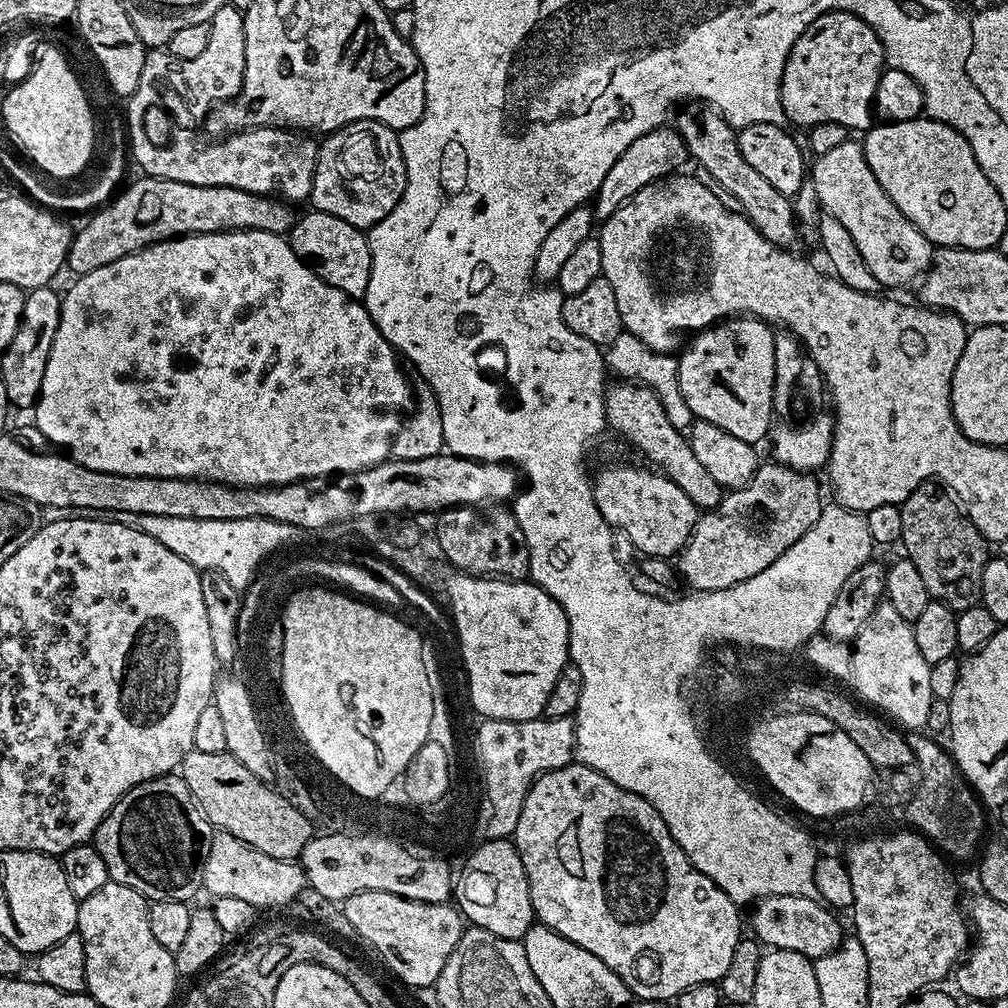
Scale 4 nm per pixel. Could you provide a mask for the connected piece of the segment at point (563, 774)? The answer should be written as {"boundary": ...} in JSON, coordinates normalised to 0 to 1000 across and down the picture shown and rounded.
{"boundary":[[[568,756],[560,762],[540,767],[528,777],[510,822],[510,836],[522,863],[531,912],[546,923],[558,927],[558,931],[577,938],[577,942],[585,942],[589,950],[597,950],[597,954],[601,954],[601,958],[605,958],[605,962],[609,962],[609,966],[613,966],[613,970],[621,974],[628,989],[635,992],[667,994],[673,986],[677,986],[677,982],[681,982],[681,978],[692,978],[692,974],[712,974],[716,966],[720,966],[720,961],[724,959],[724,950],[728,950],[728,942],[736,932],[735,902],[707,873],[700,871],[700,867],[696,867],[684,855],[673,835],[669,835],[661,815],[657,815],[653,804],[649,804],[649,800],[645,800],[641,792],[625,784],[617,784],[617,780],[605,776],[605,772],[601,772],[593,764]]]}

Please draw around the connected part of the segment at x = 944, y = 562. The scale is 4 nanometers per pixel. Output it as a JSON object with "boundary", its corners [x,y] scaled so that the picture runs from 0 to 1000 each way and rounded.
{"boundary":[[[918,478],[897,495],[893,509],[893,540],[901,547],[899,554],[911,563],[924,594],[947,608],[969,602],[974,589],[974,565],[982,554],[982,540],[966,522],[949,493],[932,479]]]}

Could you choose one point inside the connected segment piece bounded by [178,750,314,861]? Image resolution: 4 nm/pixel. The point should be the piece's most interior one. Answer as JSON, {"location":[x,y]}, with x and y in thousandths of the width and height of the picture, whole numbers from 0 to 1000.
{"location":[232,794]}

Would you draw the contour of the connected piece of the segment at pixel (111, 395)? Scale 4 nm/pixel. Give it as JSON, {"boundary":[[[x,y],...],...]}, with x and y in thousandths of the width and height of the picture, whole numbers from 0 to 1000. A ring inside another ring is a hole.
{"boundary":[[[244,228],[243,230],[177,234],[173,238],[163,238],[160,242],[150,242],[148,246],[129,252],[125,256],[117,256],[117,260],[109,260],[109,264],[97,264],[97,268],[89,268],[89,272],[74,275],[70,280],[72,281],[71,287],[67,291],[64,289],[60,299],[58,331],[54,331],[54,343],[50,343],[50,355],[46,355],[46,371],[42,371],[42,387],[34,402],[34,410],[36,409],[34,423],[46,434],[49,440],[57,445],[65,446],[66,451],[76,456],[81,462],[89,466],[122,472],[205,476],[211,480],[226,480],[230,484],[273,484],[275,480],[291,480],[294,476],[329,474],[334,470],[357,468],[361,464],[371,463],[372,460],[380,460],[386,455],[389,447],[389,435],[399,420],[397,409],[404,410],[411,397],[410,382],[408,380],[405,382],[405,377],[401,374],[400,367],[397,366],[398,358],[395,356],[395,350],[389,344],[388,339],[375,327],[375,323],[371,323],[360,301],[356,297],[345,294],[339,288],[319,280],[319,276],[315,276],[315,272],[312,272],[308,264],[301,262],[296,252],[292,252],[292,248],[279,231]]]}

